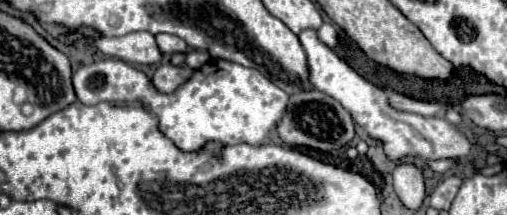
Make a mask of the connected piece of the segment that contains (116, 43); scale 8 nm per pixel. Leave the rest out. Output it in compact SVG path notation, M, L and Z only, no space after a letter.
M78 32L70 34L68 38L82 44L96 44L100 52L126 60L130 64L156 64L162 60L162 52L158 50L156 40L150 32L130 32L122 38L102 38L96 42L88 42Z

